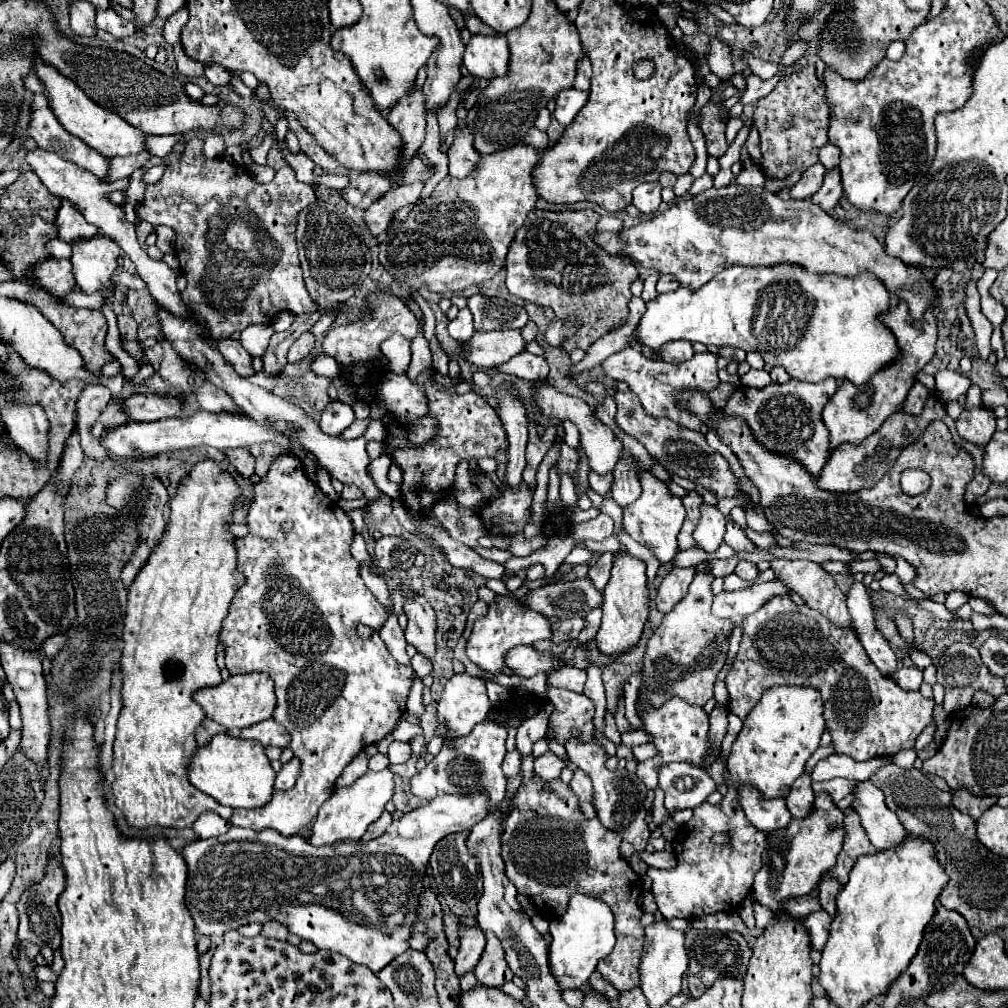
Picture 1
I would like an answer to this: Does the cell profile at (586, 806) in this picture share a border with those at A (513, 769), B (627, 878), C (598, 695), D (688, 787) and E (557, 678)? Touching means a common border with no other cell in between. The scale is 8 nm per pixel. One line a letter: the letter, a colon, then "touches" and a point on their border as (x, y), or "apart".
A: apart
B: touches (578, 804)
C: apart
D: apart
E: apart

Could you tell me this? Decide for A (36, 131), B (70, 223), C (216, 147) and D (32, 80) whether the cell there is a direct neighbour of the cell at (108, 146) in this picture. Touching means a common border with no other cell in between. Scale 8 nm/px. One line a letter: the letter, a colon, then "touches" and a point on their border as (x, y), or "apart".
A: touches (72, 133)
B: apart
C: apart
D: touches (41, 81)

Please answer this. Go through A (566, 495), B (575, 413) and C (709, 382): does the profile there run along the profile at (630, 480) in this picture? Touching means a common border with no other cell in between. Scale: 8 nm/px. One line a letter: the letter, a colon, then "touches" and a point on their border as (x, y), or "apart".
A: apart
B: touches (618, 461)
C: apart

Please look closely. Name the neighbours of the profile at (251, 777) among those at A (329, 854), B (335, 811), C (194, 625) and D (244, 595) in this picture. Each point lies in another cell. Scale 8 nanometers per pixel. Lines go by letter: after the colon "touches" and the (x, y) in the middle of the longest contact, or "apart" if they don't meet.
A: apart
B: apart
C: touches (200, 789)
D: touches (256, 807)

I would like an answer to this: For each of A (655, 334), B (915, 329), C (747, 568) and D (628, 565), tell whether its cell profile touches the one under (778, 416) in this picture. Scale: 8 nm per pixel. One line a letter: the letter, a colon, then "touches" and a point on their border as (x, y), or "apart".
A: touches (816, 382)
B: touches (822, 419)
C: apart
D: apart

